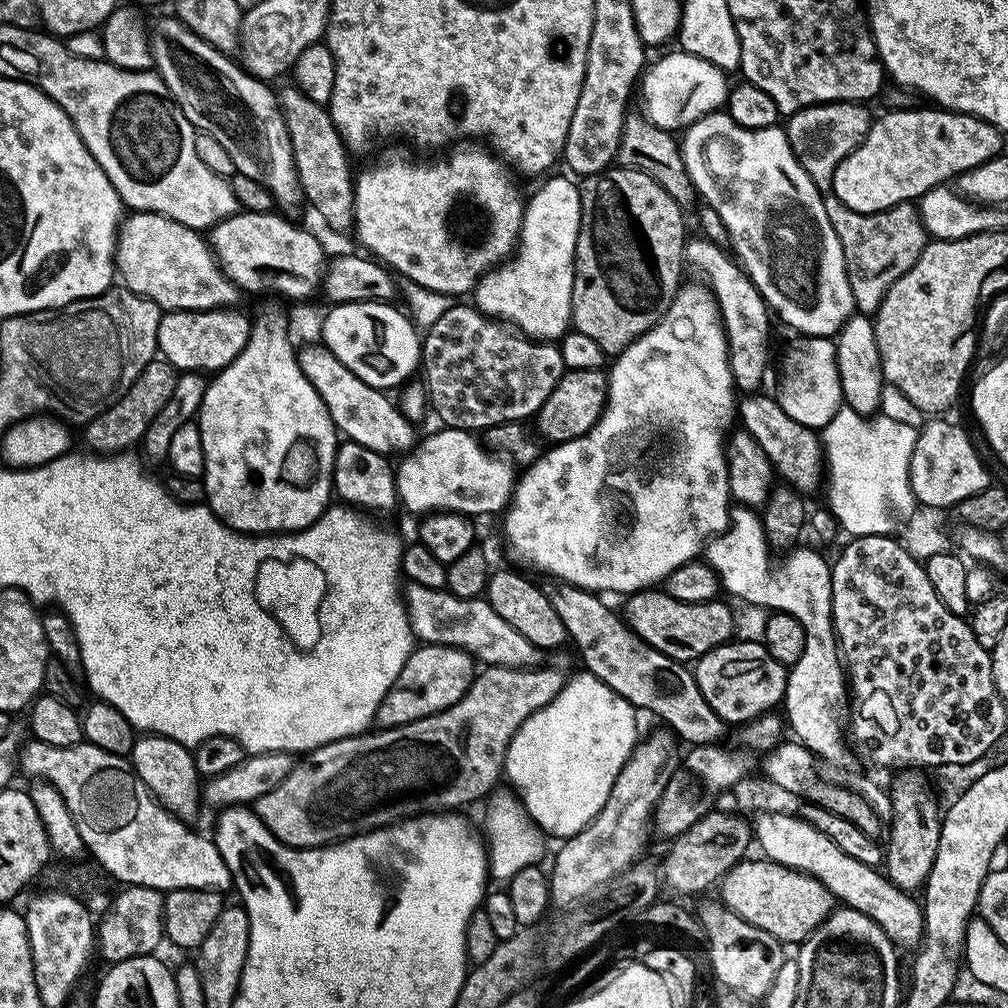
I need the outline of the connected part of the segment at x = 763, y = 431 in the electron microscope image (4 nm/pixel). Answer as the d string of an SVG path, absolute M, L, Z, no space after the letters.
M748 394L739 401L738 404L738 420L741 420L743 431L748 432L758 442L758 446L762 446L762 450L766 454L768 461L772 463L775 475L780 476L785 485L789 488L795 488L801 494L809 494L816 487L821 487L822 481L826 476L826 461L824 458L824 446L821 437L817 435L813 429L807 428L806 425L800 425L798 422L790 418L782 410L782 406L776 398L764 396L765 394Z

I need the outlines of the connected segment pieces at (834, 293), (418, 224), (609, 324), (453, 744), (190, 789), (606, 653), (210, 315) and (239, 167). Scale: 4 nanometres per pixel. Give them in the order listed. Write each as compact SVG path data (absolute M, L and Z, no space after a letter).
M721 110L706 114L702 118L698 118L693 124L689 124L687 128L683 129L679 145L684 165L690 174L693 189L699 195L700 192L704 195L702 200L705 205L718 212L722 225L725 226L725 230L728 232L728 244L734 253L735 259L743 268L744 273L752 279L754 286L762 294L762 298L768 304L769 309L775 315L777 312L794 331L800 332L796 334L801 337L835 337L836 333L840 331L840 327L848 321L849 316L853 315L856 306L854 294L850 290L850 278L846 274L842 242L838 242L838 234L834 234L834 226L830 226L830 218L826 214L826 206L824 205L824 196L814 186L810 174L806 174L806 170L802 170L802 166L788 141L787 131L780 126L763 128L762 130L746 130L742 126L738 126L738 122L734 122L734 118L730 118L727 111Z
M460 142L448 151L440 154L445 154L445 156L438 157L436 164L431 164L428 160L403 160L400 156L392 156L389 160L380 160L377 164L372 164L369 168L362 169L360 173L357 171L354 176L355 188L353 190L354 233L356 232L361 246L365 248L361 248L365 253L371 254L379 263L395 270L401 277L404 275L403 279L405 281L412 281L420 287L425 287L426 290L443 292L453 298L460 298L463 297L460 296L463 292L464 295L471 293L485 272L490 271L497 264L513 255L520 239L520 227L524 217L525 201L522 199L522 196L520 200L520 188L512 181L513 173L510 171L509 165L501 160L499 156L489 151L483 143Z
M612 166L607 171L583 177L579 189L580 229L576 243L571 327L594 338L605 354L619 354L643 332L663 320L682 287L680 271L686 268L682 206L639 168Z
M485 667L483 670L477 671L476 679L472 681L470 690L466 690L464 697L458 702L454 702L454 706L450 706L438 714L415 720L409 724L403 724L397 728L380 728L375 730L376 732L365 730L358 736L347 736L341 740L330 742L321 748L316 748L313 752L301 755L293 763L290 774L286 774L286 778L282 778L282 782L278 782L278 786L274 786L274 790L270 790L270 794L262 794L262 798L254 801L256 817L270 830L270 834L274 834L274 838L278 838L286 846L291 848L321 848L324 844L335 844L338 840L348 840L351 836L360 836L364 832L372 832L375 828L384 828L388 824L397 824L400 820L407 820L410 816L460 810L463 804L472 804L475 800L480 799L480 801L483 801L501 783L504 759L508 753L508 747L514 738L514 734L522 726L522 722L526 722L526 718L534 715L539 708L546 707L564 688L566 675L564 676L563 670L544 667Z
M144 734L134 742L130 763L138 778L142 778L144 785L167 812L180 820L192 822L196 811L202 808L202 777L196 770L195 755L189 749L165 736Z
M548 578L542 584L546 598L550 606L554 606L558 618L562 618L562 626L566 626L568 640L570 644L580 651L580 660L584 663L583 667L591 672L593 676L602 681L614 694L626 698L632 707L637 710L645 708L648 712L653 712L660 720L665 720L667 727L681 741L688 740L689 745L694 744L719 744L725 738L724 731L726 725L723 720L710 710L706 698L702 698L702 690L698 690L693 669L687 663L671 660L666 654L654 650L644 641L633 634L631 628L627 627L625 621L619 615L616 616L603 604L601 597L595 592L587 592L585 588L579 588L573 584L568 584L564 580Z
M235 307L194 310L193 312L165 311L158 322L159 355L176 367L177 373L198 372L215 374L225 368L246 346L250 338L252 320L236 312Z
M175 15L160 16L153 24L151 21L150 39L155 71L192 127L214 134L230 158L234 158L236 171L254 178L254 182L262 182L277 205L301 203L294 150L277 93L271 92L265 81L245 71L236 60L232 61L231 55L198 38Z

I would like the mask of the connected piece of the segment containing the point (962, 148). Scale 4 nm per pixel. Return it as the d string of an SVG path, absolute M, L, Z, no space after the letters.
M912 106L888 110L881 120L880 117L873 119L862 143L834 170L831 195L855 212L884 212L896 204L919 201L931 188L947 185L966 170L982 166L987 160L1001 155L1003 148L1000 147L1005 137L999 128L965 112L949 112L936 106L924 107L928 108L920 108L917 112Z

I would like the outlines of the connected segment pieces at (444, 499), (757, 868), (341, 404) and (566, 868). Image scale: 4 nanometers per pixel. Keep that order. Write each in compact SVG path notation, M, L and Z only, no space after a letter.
M447 426L439 430L430 433L424 445L422 440L419 447L401 459L405 459L401 464L395 465L396 499L402 508L419 514L459 512L469 518L487 512L503 513L509 507L518 479L517 473L512 473L513 465L485 447L477 437L476 441L471 431Z
M745 858L733 866L718 885L719 899L725 908L758 926L758 930L774 934L785 945L799 945L834 911L834 897L818 878L767 858L759 859Z
M316 342L313 348L301 347L296 353L296 360L310 386L314 386L322 402L326 402L326 410L330 410L330 418L336 424L337 433L387 457L391 457L392 452L407 453L417 443L416 432L412 429L415 428L413 421L404 417L393 397L391 400L387 391L362 382L362 378L342 366L342 362L338 362L335 354L325 348L323 343Z
M663 730L664 732L652 732L648 737L641 739L636 745L636 749L630 754L630 758L626 762L626 766L622 766L622 770L618 774L618 778L614 778L614 786L610 790L610 798L606 798L606 802L602 806L602 810L592 819L592 821L584 827L581 832L574 834L573 836L567 837L563 841L564 844L556 852L556 861L553 862L552 868L550 867L550 879L548 885L550 886L550 894L552 895L552 904L555 907L568 908L571 909L573 906L571 904L576 904L579 900L584 900L587 898L591 892L599 893L601 889L612 883L614 877L620 875L621 872L626 871L631 864L637 863L641 859L640 856L644 852L644 847L648 844L648 836L650 837L650 825L652 822L652 814L656 811L656 803L662 798L662 794L666 790L666 786L672 781L673 776L677 775L678 772L678 756L676 760L676 744L678 745L678 740L671 731Z

